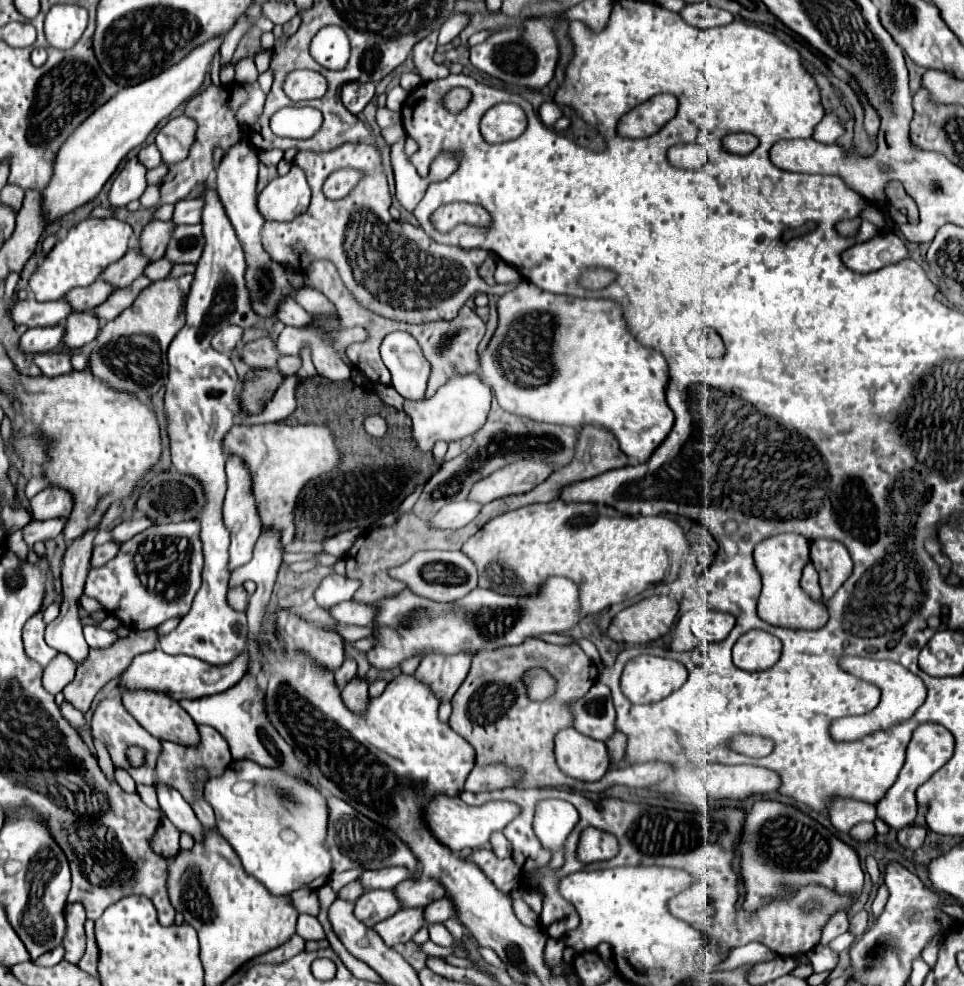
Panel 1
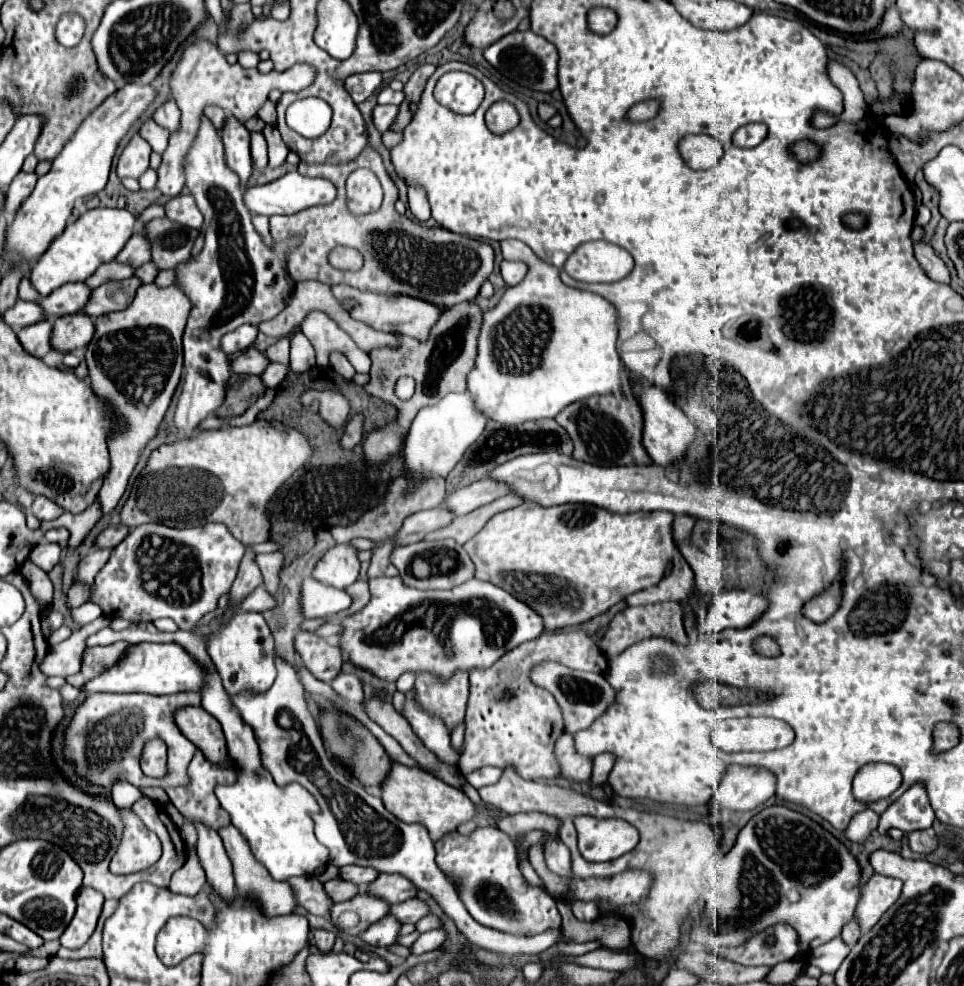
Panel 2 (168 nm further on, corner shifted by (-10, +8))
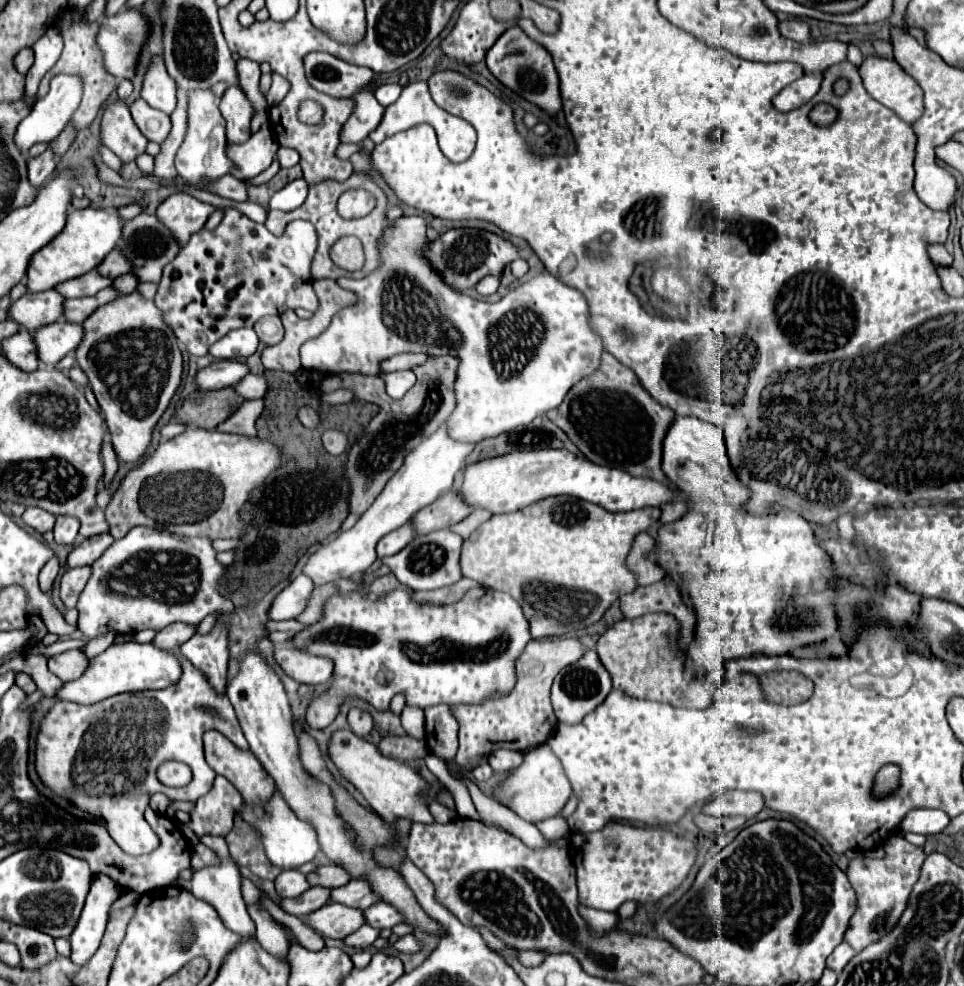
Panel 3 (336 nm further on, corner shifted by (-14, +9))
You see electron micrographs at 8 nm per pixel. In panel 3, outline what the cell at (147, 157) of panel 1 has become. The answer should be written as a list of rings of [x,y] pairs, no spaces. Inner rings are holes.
[[[136,99],[130,105],[130,113],[132,113],[132,119],[136,121],[138,129],[142,131],[142,135],[148,141],[162,143],[168,137],[168,133],[170,133],[170,115],[166,115],[164,111],[150,107],[144,99]]]

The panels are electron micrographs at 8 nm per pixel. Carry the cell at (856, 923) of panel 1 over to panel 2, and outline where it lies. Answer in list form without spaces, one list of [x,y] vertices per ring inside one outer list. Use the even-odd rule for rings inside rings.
[[[852,918],[844,928],[842,928],[842,938],[844,938],[844,942],[848,944],[848,946],[854,946],[856,942],[858,942],[858,938],[860,938],[860,924],[858,924],[858,920],[856,918]]]

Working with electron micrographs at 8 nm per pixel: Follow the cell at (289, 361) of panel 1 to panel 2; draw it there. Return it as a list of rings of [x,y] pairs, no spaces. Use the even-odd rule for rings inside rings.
[[[272,362],[272,364],[264,370],[262,380],[264,380],[264,384],[266,384],[268,388],[278,388],[278,386],[284,382],[284,378],[288,376],[288,372],[290,372],[290,366],[288,366],[288,364]]]

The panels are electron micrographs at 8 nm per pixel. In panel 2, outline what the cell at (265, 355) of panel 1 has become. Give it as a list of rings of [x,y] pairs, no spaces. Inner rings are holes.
[[[254,346],[244,350],[240,356],[232,358],[232,368],[236,374],[262,374],[268,364],[268,356]]]

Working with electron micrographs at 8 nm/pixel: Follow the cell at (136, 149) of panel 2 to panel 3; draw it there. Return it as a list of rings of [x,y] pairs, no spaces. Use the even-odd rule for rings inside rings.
[[[122,99],[112,101],[104,109],[100,121],[100,139],[120,157],[122,163],[134,161],[140,153],[146,151],[148,143],[148,139],[144,139],[144,135],[136,127],[128,105]]]

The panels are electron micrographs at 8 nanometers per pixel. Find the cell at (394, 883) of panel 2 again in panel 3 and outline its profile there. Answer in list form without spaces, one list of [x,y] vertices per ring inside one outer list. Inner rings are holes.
[[[354,879],[354,881],[346,883],[344,887],[332,889],[330,901],[342,903],[342,905],[348,905],[354,909],[364,909],[364,907],[370,907],[372,903],[376,903],[380,899],[376,899],[376,895],[372,895],[372,891],[364,879]]]

